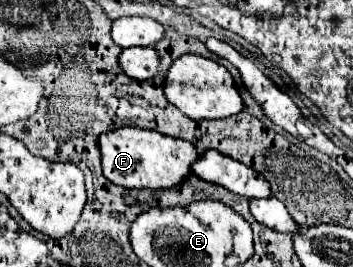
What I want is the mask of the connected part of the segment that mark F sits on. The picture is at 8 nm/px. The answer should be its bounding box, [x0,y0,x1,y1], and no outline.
[99,126,201,190]

